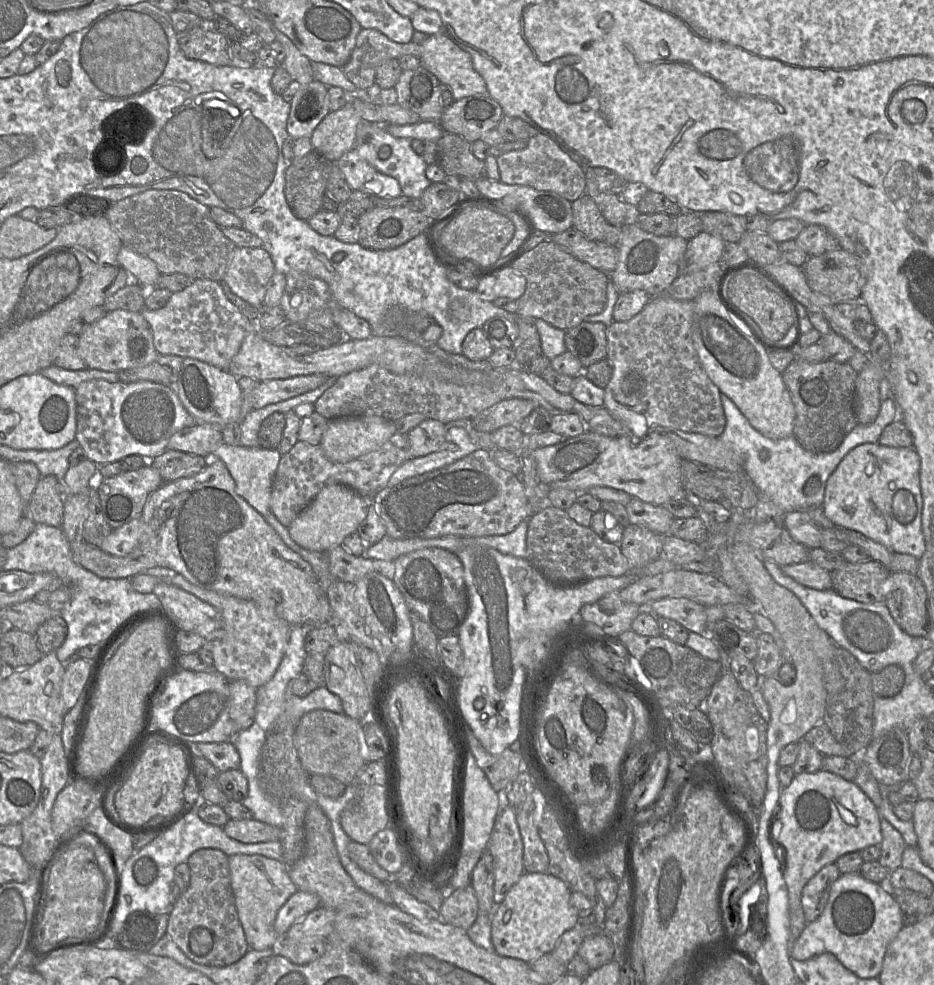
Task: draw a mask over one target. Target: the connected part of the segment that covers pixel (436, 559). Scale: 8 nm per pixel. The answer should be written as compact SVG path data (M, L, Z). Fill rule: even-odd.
M430 547L399 556L394 560L393 582L408 607L417 613L438 638L458 636L469 610L462 562L455 553Z

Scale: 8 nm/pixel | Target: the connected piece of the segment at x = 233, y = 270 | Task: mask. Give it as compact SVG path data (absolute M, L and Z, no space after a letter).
M236 246L223 281L237 296L258 308L263 305L267 284L275 272L272 258L263 247Z

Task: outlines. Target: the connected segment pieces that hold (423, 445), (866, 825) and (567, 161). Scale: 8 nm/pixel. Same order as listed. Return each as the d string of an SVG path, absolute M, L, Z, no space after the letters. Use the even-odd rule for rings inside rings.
M427 418L407 434L410 442L411 454L414 457L425 456L441 450L445 443L446 424Z
M819 770L816 773L795 775L790 786L782 788L778 809L779 821L776 827L776 836L779 848L781 848L779 853L782 853L783 860L785 861L783 878L787 886L789 898L789 949L791 951L791 945L801 935L807 924L801 904L802 890L807 882L823 867L835 863L841 856L851 852L860 852L869 846L880 846L883 838L879 812L871 799L854 782L847 781L828 771ZM836 802L857 817L858 825L849 825L842 819Z
M536 133L528 140L524 149L506 152L496 160L500 181L504 184L530 186L539 191L554 192L570 202L585 194L584 168L556 140L546 134Z

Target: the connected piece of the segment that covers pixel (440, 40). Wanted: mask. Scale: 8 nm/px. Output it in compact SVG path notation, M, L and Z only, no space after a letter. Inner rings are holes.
M447 33L429 35L421 43L421 46L421 65L433 73L442 84L451 89L454 101L474 94L488 94L486 82L475 70L471 55L463 50Z

